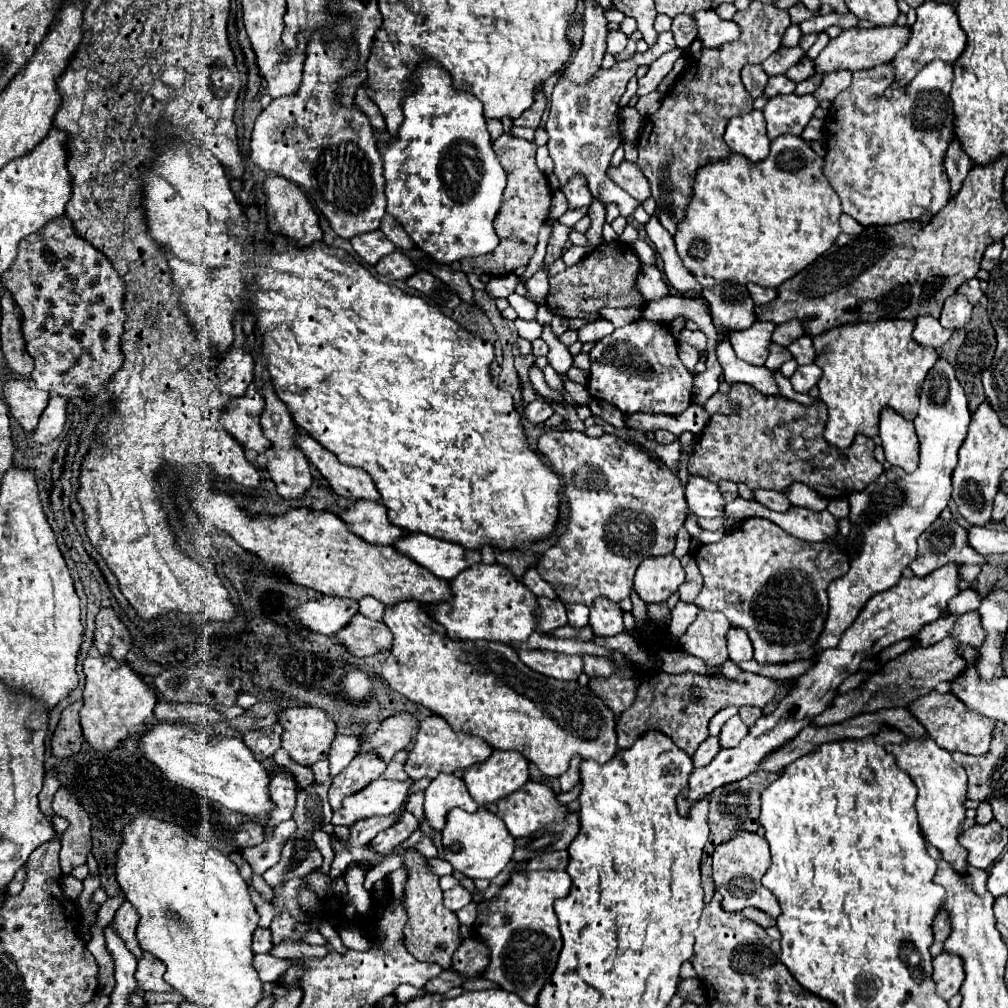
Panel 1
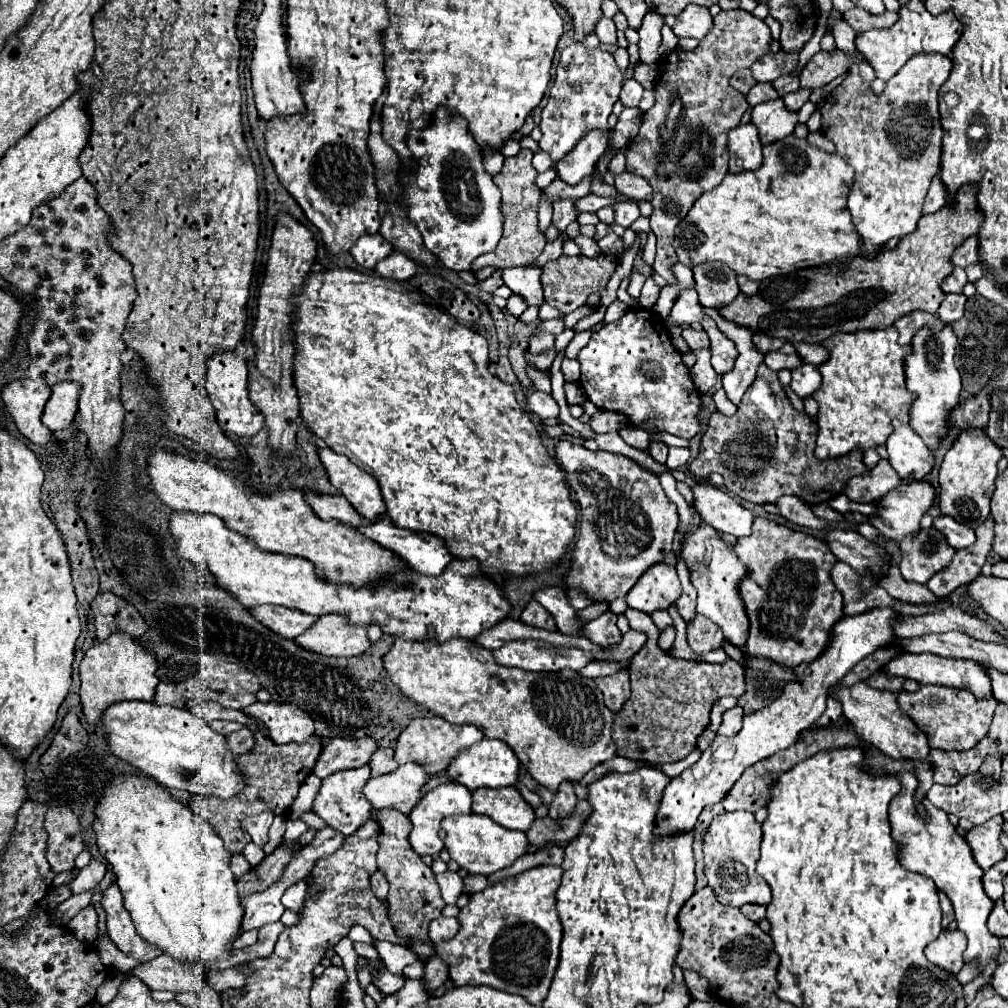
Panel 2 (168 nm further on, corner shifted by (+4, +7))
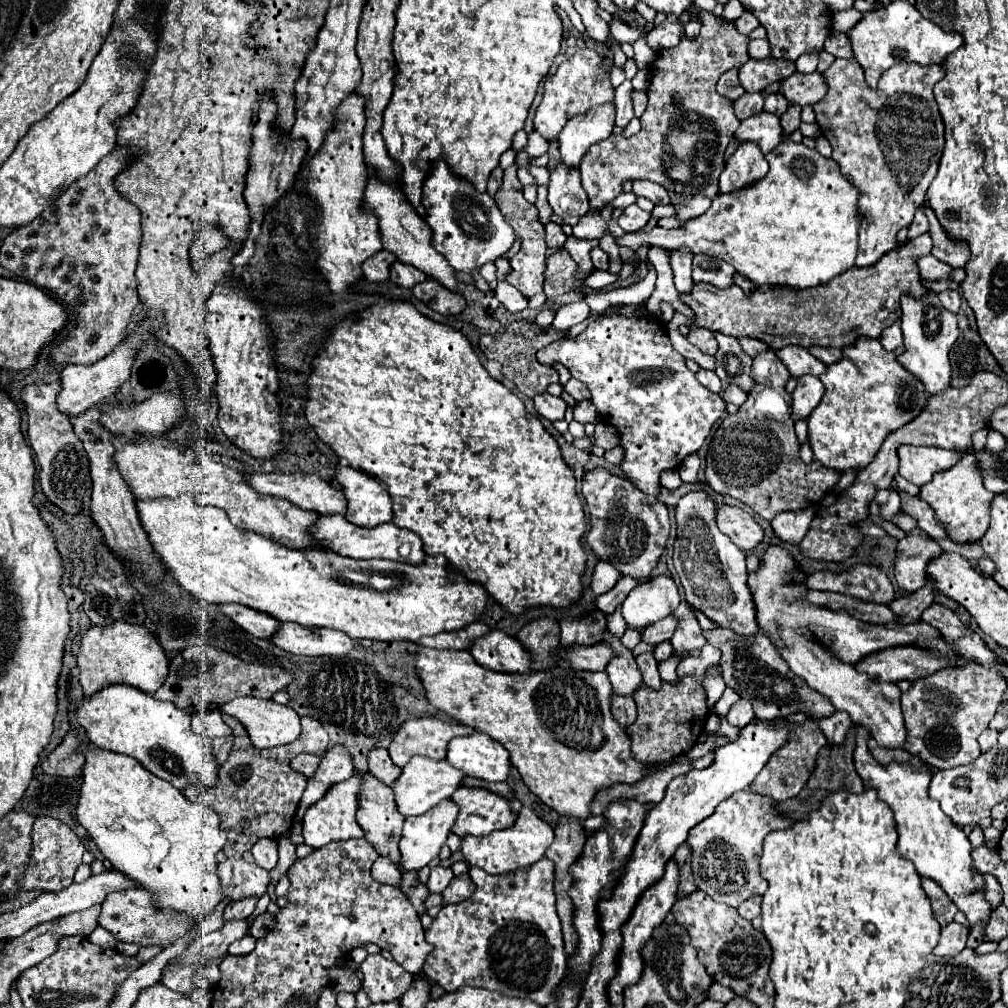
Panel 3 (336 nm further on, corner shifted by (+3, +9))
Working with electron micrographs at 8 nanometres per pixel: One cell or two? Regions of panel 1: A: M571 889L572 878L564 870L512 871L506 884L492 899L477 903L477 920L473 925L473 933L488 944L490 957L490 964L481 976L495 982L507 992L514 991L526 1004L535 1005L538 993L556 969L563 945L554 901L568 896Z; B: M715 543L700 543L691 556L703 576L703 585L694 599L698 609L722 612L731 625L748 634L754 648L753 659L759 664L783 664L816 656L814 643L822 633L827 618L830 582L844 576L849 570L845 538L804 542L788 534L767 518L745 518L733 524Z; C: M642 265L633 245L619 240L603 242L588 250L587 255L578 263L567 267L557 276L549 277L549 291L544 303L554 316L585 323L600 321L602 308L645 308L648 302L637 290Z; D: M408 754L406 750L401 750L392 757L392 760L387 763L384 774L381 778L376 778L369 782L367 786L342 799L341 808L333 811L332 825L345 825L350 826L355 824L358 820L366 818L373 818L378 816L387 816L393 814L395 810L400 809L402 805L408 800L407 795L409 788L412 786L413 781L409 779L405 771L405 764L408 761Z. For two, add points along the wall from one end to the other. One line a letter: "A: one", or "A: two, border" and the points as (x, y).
A: one
B: one
C: one
D: two, border (382, 777), (400, 781), (409, 779)

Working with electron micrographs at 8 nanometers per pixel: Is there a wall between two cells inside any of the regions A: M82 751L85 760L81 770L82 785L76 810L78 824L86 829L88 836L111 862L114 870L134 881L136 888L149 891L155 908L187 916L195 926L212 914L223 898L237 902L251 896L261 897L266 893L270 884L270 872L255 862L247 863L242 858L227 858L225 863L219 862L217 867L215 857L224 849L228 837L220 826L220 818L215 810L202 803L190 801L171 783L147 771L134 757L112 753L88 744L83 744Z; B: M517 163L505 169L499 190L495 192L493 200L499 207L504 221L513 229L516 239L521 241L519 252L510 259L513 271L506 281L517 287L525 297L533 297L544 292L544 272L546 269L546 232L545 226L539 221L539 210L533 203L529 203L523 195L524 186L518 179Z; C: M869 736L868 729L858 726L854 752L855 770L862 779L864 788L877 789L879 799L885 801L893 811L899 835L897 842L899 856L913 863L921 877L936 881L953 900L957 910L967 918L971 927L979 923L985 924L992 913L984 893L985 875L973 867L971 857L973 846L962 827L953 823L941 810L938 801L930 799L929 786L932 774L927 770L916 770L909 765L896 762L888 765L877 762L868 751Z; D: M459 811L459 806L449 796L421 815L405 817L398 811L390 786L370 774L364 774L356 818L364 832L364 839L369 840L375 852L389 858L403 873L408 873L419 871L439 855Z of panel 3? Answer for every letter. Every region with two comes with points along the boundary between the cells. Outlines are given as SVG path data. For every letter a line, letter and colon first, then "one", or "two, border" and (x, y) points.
A: two, border (217, 867), (216, 872), (220, 879), (222, 898)
B: one
C: one
D: two, border (406, 817), (401, 827), (400, 839), (397, 844), (400, 850), (399, 865)

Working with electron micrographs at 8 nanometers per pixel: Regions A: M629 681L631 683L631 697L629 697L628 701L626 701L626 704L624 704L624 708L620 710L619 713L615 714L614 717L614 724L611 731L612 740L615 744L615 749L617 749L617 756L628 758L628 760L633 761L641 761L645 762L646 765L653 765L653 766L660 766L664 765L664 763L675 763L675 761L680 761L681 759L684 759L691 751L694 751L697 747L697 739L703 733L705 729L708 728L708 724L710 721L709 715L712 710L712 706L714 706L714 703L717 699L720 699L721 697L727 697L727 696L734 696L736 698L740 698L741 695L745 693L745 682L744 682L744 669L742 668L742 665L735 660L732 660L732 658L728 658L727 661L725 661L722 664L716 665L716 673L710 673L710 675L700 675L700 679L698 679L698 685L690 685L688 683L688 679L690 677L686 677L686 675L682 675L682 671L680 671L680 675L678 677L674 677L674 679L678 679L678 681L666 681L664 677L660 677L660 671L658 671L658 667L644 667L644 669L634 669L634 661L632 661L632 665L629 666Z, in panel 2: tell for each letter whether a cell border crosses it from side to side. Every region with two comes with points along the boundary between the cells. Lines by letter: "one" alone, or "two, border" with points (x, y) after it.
A: one

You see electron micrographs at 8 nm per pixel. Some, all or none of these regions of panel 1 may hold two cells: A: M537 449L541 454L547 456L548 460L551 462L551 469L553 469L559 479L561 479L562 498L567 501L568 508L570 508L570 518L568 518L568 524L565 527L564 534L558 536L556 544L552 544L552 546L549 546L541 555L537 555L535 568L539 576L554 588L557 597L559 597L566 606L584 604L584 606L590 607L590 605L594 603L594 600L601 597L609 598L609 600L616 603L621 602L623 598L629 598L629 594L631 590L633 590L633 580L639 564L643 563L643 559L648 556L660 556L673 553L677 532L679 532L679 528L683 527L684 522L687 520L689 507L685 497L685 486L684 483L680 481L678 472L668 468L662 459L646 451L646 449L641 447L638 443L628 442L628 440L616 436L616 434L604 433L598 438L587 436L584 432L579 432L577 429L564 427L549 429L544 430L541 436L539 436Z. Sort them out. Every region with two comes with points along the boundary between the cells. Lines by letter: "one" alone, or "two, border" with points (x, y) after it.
A: one

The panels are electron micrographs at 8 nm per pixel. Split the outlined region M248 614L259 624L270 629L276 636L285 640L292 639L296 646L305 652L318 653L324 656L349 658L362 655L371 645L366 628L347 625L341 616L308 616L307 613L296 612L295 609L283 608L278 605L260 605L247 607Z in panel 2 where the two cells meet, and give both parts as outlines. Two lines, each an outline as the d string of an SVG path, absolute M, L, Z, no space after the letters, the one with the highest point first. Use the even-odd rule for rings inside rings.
M278 605L247 607L247 610L253 620L285 640L294 640L297 634L309 629L309 626L313 625L316 620L316 616L308 616L307 613L296 612L295 609Z
M320 616L293 641L305 652L349 658L362 655L370 647L366 631L361 626L347 625L341 616Z

